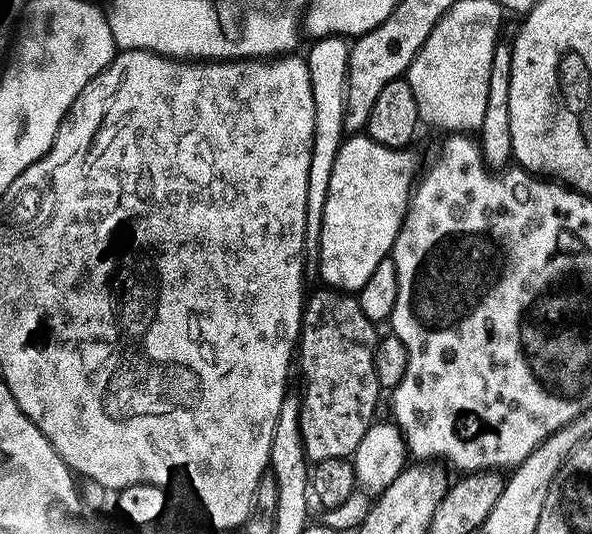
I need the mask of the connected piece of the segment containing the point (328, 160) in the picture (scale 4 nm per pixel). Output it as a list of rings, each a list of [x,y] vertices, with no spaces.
[[[328,35],[312,44],[307,62],[311,73],[311,97],[315,97],[315,137],[311,149],[311,169],[335,169],[335,157],[347,138],[343,113],[347,105],[347,73],[350,44],[340,35]]]

